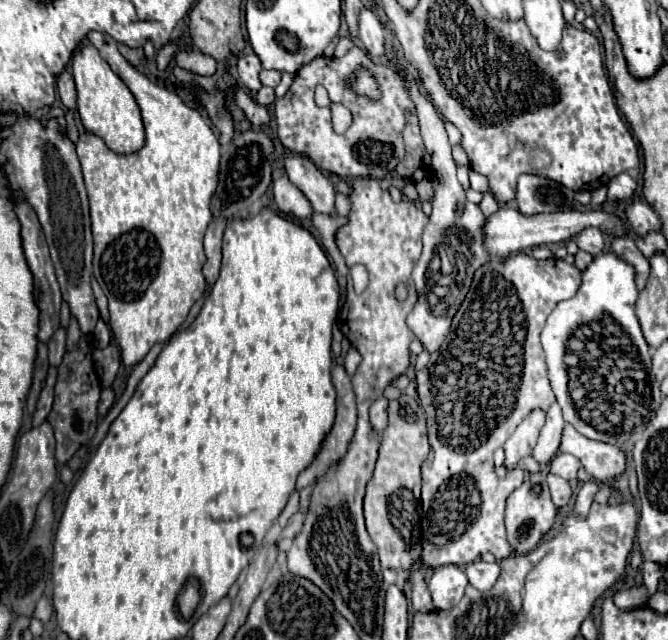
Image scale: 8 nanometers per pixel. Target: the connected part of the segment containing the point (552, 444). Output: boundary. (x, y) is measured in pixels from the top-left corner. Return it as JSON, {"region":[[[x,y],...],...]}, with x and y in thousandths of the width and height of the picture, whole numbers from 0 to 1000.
{"region":[[[828,628],[822,638],[819,638],[819,659],[810,672],[810,681],[807,681],[807,691],[801,697],[801,706],[798,706],[798,716],[804,722],[822,722],[825,713],[834,709],[837,703],[837,688],[840,688],[840,675],[843,675],[846,658],[840,650],[840,634],[834,628]]]}

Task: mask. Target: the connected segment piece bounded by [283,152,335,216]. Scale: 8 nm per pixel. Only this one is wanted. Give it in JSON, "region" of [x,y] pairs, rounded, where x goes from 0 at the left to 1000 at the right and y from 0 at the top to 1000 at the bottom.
{"region":[[[424,241],[424,259],[433,281],[463,309],[472,331],[501,334],[501,294],[490,275],[484,275],[460,244]]]}

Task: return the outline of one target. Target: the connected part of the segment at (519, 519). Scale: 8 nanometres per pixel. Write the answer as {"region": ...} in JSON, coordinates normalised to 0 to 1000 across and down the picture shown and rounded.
{"region":[[[807,738],[792,741],[792,750],[786,750],[759,781],[759,800],[756,800],[759,844],[771,856],[774,866],[786,866],[798,859],[834,813],[834,794],[822,775],[822,763],[816,748],[816,744]]]}

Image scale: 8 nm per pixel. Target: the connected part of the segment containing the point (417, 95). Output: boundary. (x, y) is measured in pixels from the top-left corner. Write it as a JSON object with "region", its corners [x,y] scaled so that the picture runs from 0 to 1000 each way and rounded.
{"region":[[[609,125],[603,128],[612,138],[615,156],[624,166],[630,213],[633,213],[639,238],[645,241],[648,291],[651,291],[651,306],[645,313],[648,331],[642,341],[642,350],[633,359],[633,397],[618,419],[618,441],[624,447],[627,469],[618,488],[609,494],[609,509],[618,516],[618,522],[627,528],[627,534],[633,538],[639,550],[654,550],[672,522],[672,509],[681,488],[696,469],[711,419],[723,416],[735,400],[723,394],[726,338],[714,319],[696,309],[693,291],[687,288],[681,275],[684,259],[675,244],[675,225],[669,219],[657,175],[648,169],[645,156],[630,147],[630,138],[624,128],[609,128]]]}

